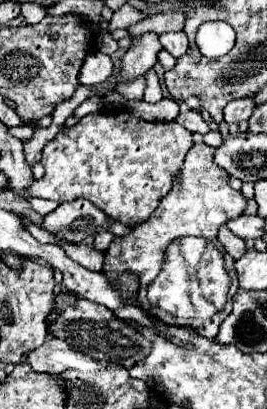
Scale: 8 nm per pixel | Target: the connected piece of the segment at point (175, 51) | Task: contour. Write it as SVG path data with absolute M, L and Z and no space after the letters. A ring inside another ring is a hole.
M169 32L169 34L159 34L159 40L161 40L163 48L165 48L169 54L173 54L175 58L181 58L181 56L187 52L187 48L189 48L185 32Z

